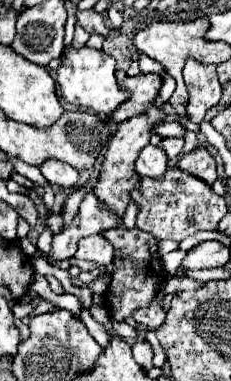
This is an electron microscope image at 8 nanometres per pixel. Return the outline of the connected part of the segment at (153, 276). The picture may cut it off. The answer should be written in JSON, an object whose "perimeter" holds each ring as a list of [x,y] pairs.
{"perimeter":[[[123,224],[119,228],[103,232],[103,236],[115,248],[113,264],[117,266],[115,272],[113,272],[113,282],[111,282],[111,288],[109,288],[109,296],[105,298],[107,300],[105,306],[111,308],[115,320],[125,320],[137,308],[147,306],[151,302],[151,298],[155,296],[155,292],[159,290],[159,286],[163,284],[167,274],[163,270],[163,262],[161,262],[161,256],[157,252],[155,236],[151,236],[151,234],[147,234],[147,232],[139,230],[139,228],[127,230]]]}

